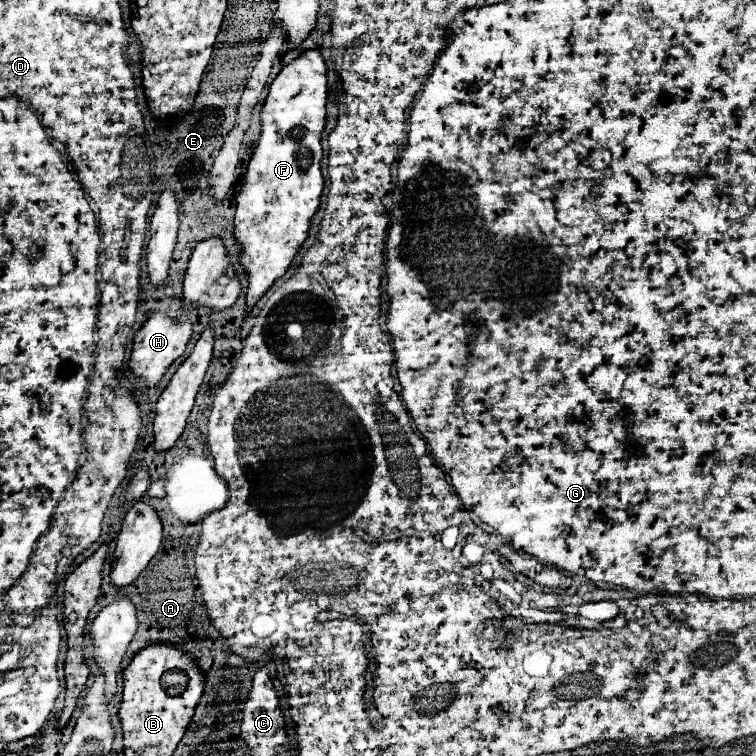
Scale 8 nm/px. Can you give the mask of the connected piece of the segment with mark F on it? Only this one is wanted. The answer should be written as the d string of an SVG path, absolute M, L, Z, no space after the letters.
M314 46L310 50L304 50L298 58L288 62L278 76L274 78L270 92L266 96L266 102L260 112L260 124L262 132L254 146L244 182L240 186L240 192L236 194L236 222L234 222L234 236L238 244L242 244L242 264L248 272L248 312L256 304L256 300L272 286L276 278L280 278L286 268L290 266L294 254L298 252L300 244L308 236L310 218L318 210L320 194L324 188L324 178L320 170L322 160L322 146L320 136L326 126L326 94L328 94L328 82L326 82L326 62L322 58L322 48Z

